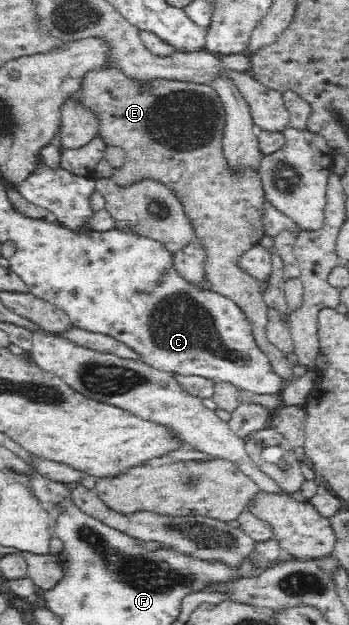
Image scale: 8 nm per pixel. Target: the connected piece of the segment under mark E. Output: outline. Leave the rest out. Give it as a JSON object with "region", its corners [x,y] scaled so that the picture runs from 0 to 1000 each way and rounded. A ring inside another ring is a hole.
{"region":[[[309,107],[246,112],[232,122],[212,155],[223,155],[232,171],[261,178],[278,190],[272,219],[307,232],[347,235],[361,246],[355,267],[324,274],[324,288],[370,294],[401,285],[441,285],[510,310],[559,376],[587,398],[602,462],[650,474],[702,501],[728,546],[808,606],[811,648],[868,650],[908,611],[900,594],[885,592],[857,608],[840,608],[840,586],[819,574],[822,568],[779,552],[754,531],[768,490],[745,477],[745,448],[711,442],[673,421],[682,403],[756,379],[739,354],[748,322],[762,318],[734,274],[699,272],[662,280],[648,269],[628,234],[642,186],[619,147],[590,134],[470,126],[372,128]],[[825,610],[840,613],[819,618]]]}

